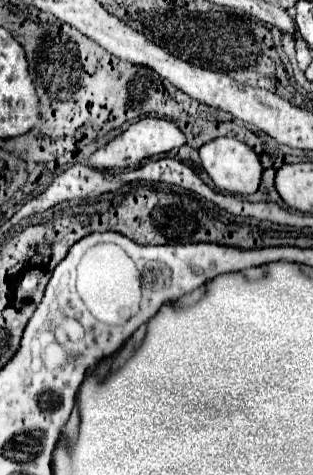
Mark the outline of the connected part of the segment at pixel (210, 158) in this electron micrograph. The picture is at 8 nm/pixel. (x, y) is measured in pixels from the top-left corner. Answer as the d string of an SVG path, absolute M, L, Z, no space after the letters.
M216 138L200 148L200 158L204 170L208 172L218 190L224 190L228 194L244 194L244 196L254 194L258 190L262 180L262 164L258 154L244 142L236 138Z

